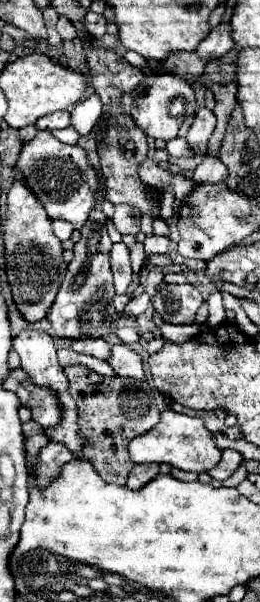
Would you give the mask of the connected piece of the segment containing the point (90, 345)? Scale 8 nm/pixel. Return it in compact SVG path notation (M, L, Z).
M71 339L71 349L97 359L107 359L111 345L105 339Z

